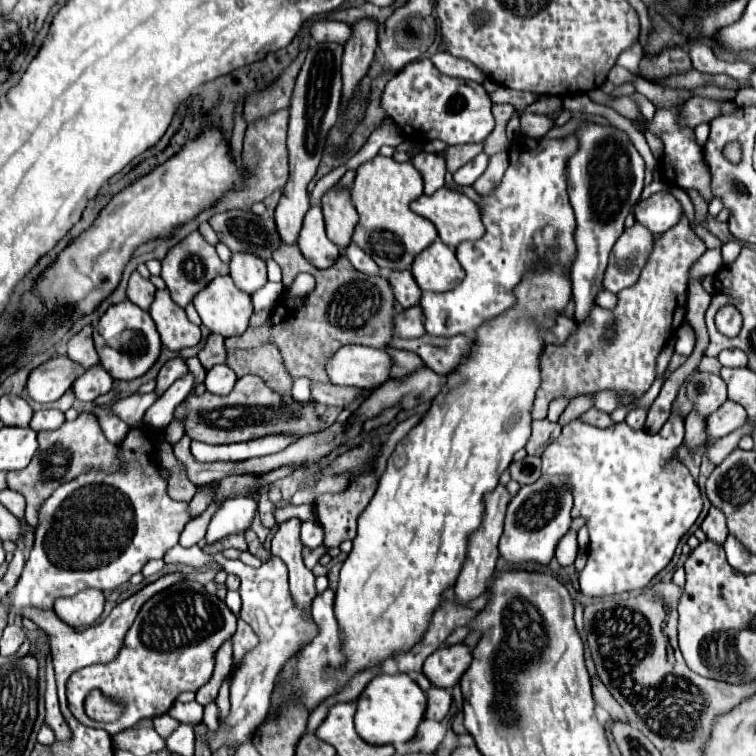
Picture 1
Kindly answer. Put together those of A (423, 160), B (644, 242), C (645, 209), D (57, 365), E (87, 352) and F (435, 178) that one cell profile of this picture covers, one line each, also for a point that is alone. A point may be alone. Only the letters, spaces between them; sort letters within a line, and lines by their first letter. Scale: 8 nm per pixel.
A F
B
C
D
E

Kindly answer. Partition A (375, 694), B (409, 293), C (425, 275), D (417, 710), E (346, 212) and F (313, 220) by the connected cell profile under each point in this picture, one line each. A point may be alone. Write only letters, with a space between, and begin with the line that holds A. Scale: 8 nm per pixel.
A D
B
C
E
F

